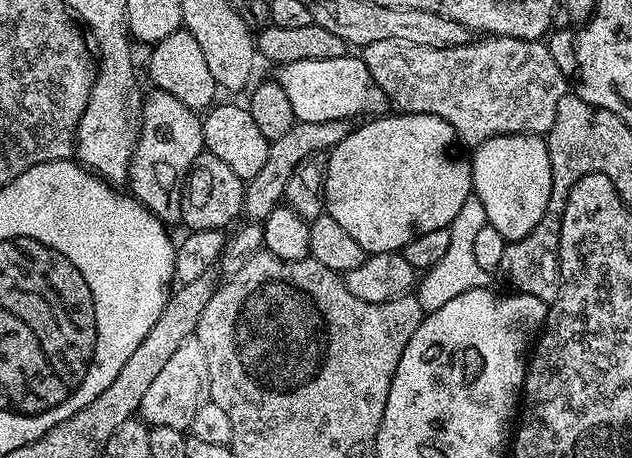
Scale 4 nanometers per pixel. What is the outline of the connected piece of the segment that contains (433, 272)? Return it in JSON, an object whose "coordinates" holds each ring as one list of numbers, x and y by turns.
{"coordinates":[[472,194,467,200,467,204,463,206,462,212,456,214,456,218,452,218,449,227,450,233,448,234,450,243,448,250,444,253,444,258,440,258,440,262,436,262,436,266,427,268,421,279,417,281,416,295,423,313,440,310,440,306,452,302,452,298,457,298,458,295,465,294,468,290,491,287,491,273,485,272,476,263,475,257,476,233,484,230,485,225,484,202,480,202,480,198]]}

